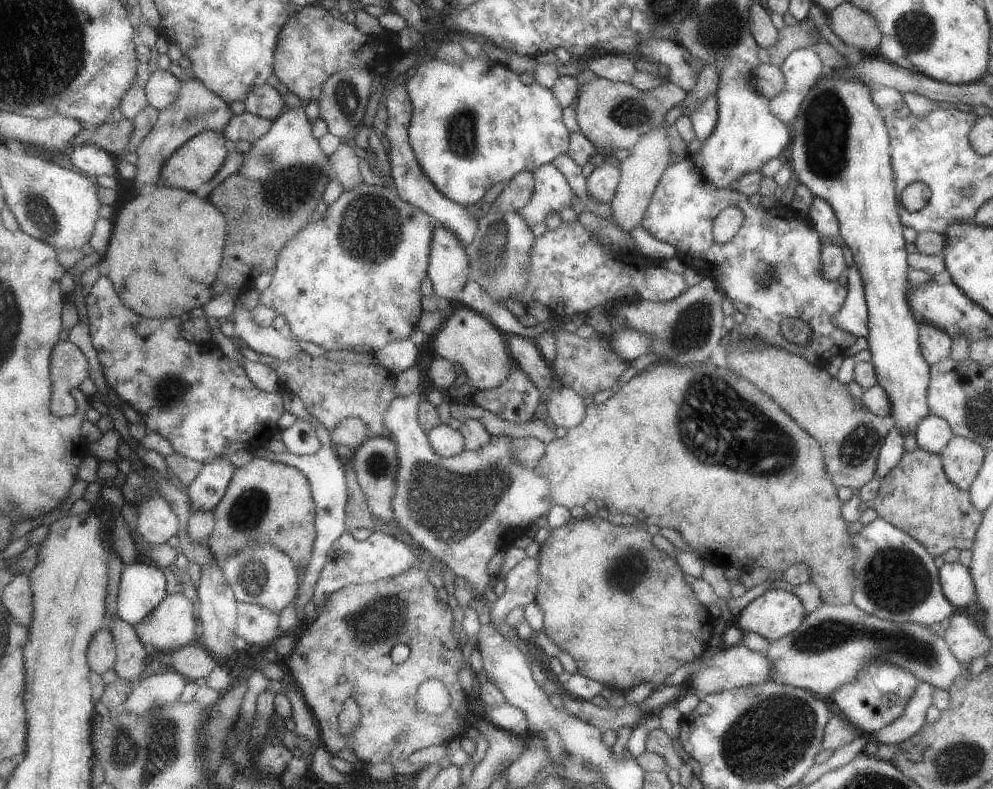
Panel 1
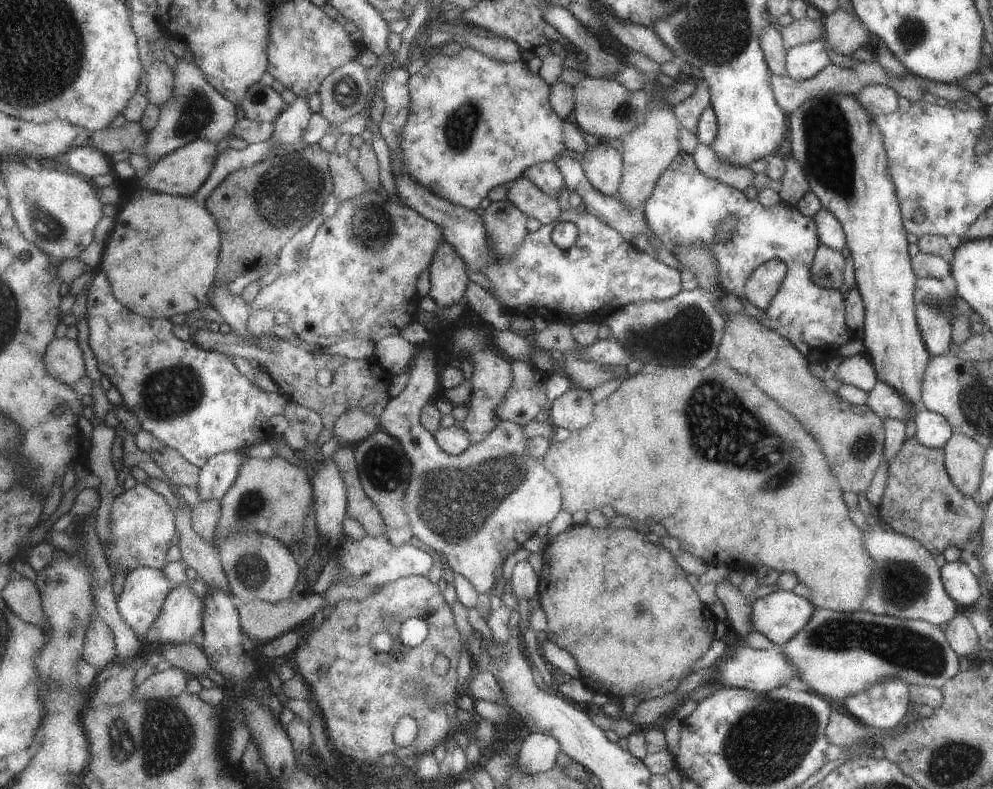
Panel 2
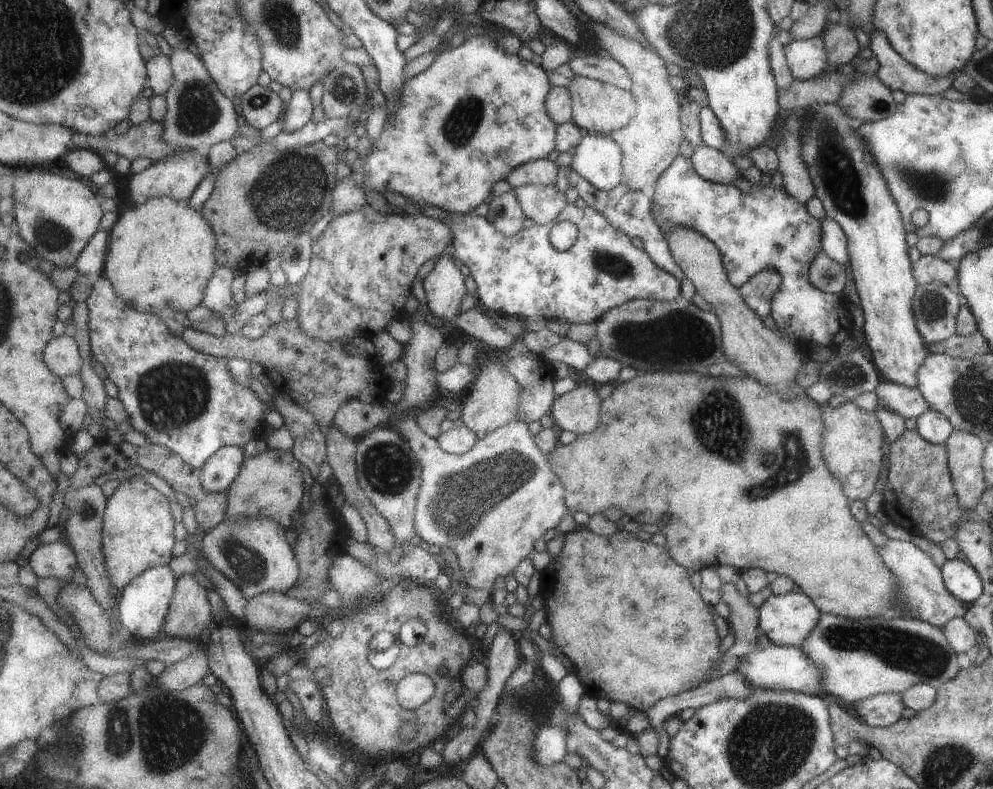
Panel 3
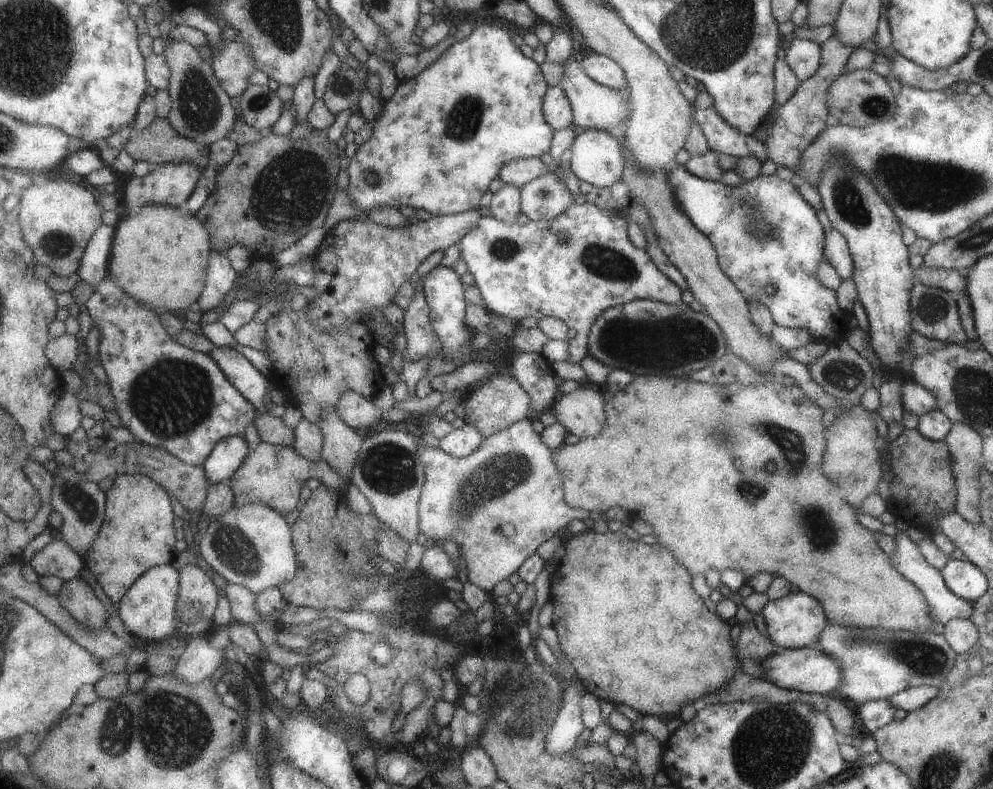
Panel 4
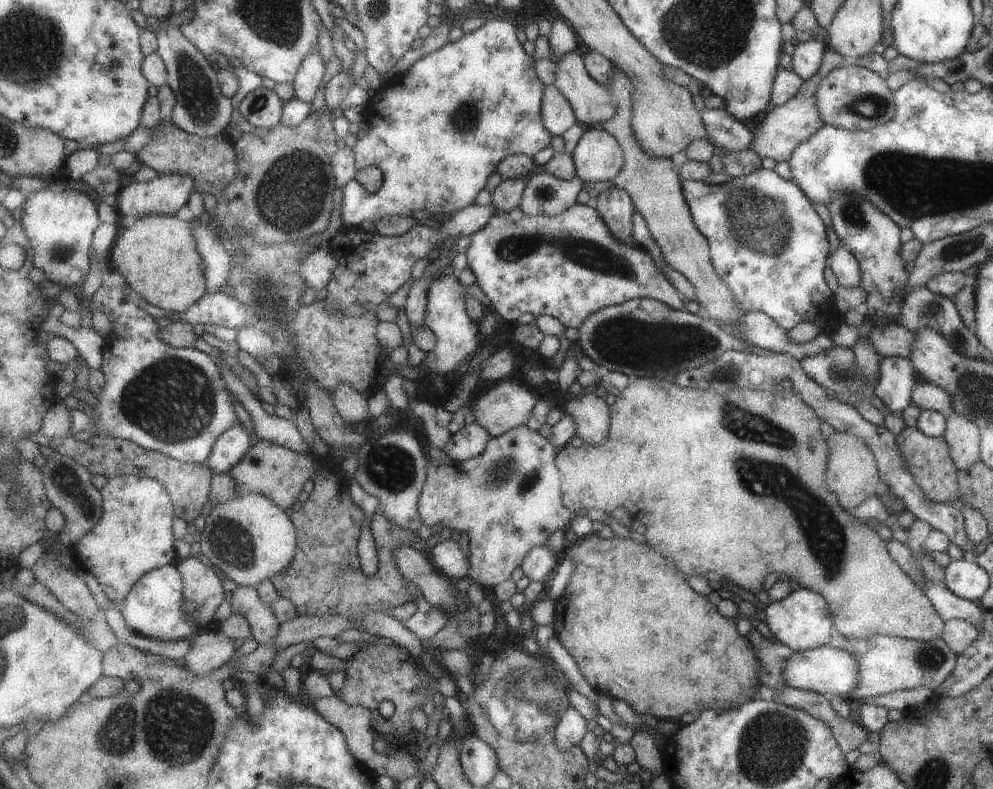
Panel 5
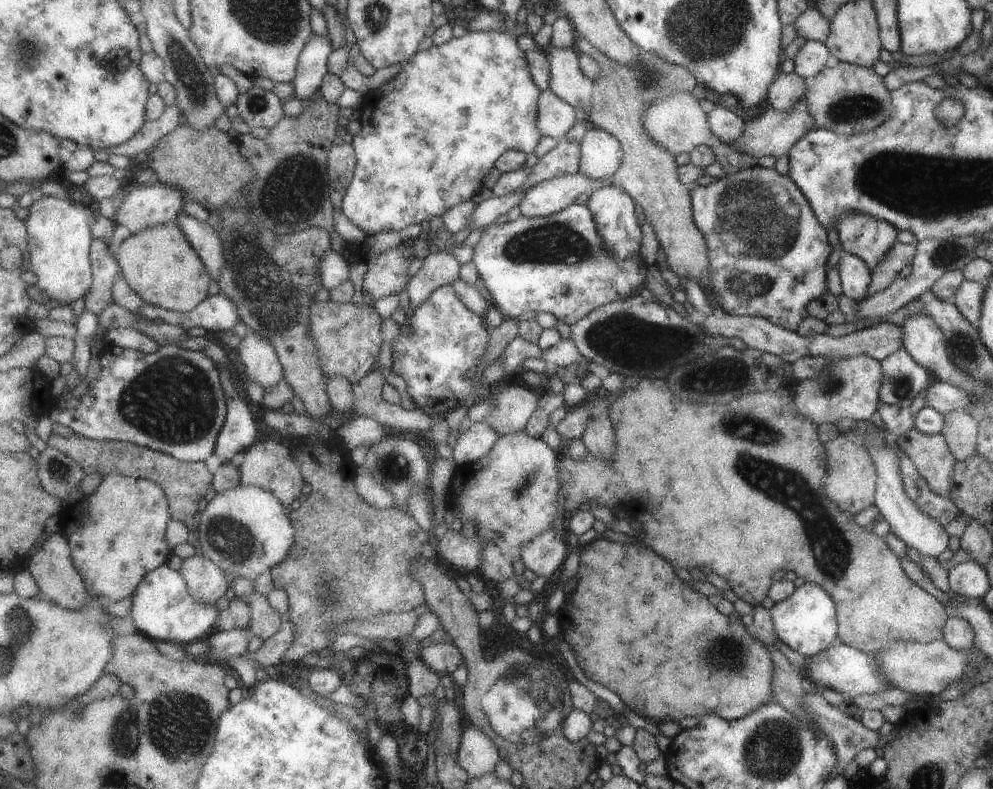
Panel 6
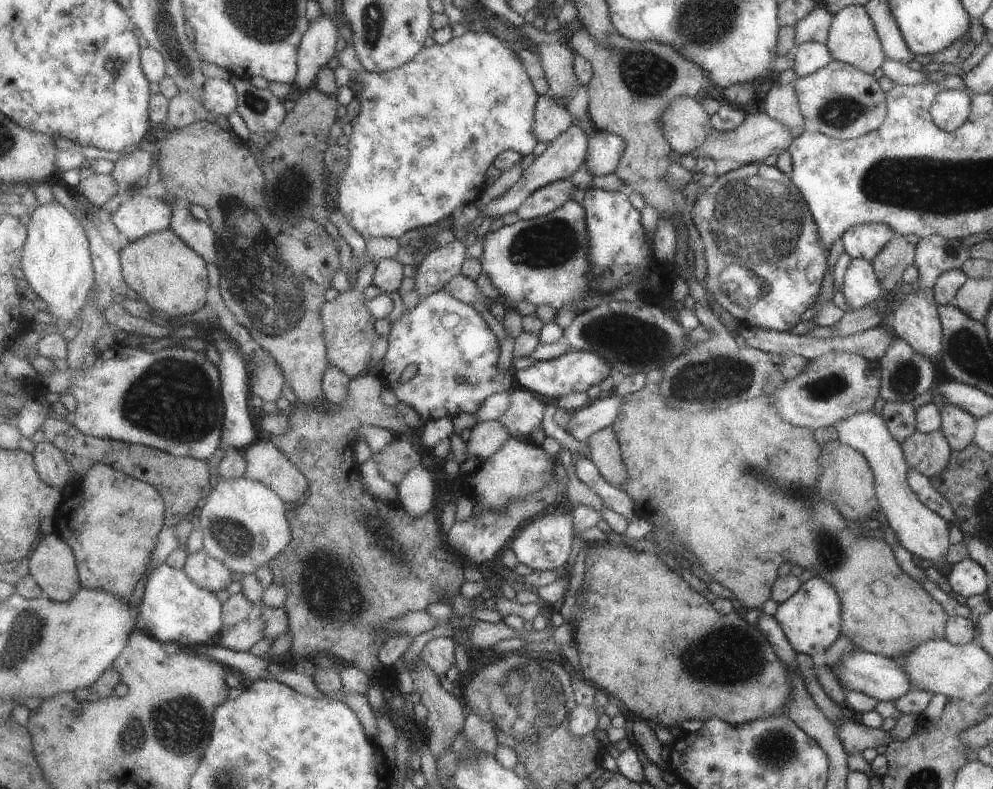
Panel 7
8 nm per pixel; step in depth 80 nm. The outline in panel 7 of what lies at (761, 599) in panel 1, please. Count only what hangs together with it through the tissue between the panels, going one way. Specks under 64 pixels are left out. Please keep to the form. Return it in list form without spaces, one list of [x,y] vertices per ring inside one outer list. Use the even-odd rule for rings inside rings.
[[[813,576],[777,605],[773,618],[795,653],[802,652],[817,659],[840,635],[839,611],[839,599],[833,587],[821,577]]]

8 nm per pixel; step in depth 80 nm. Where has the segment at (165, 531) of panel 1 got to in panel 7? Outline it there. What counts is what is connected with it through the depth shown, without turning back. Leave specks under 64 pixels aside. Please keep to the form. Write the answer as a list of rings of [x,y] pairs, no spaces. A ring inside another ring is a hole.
[[[98,463],[75,482],[72,496],[59,505],[55,513],[55,532],[74,550],[83,589],[96,589],[127,599],[141,580],[149,574],[151,554],[157,546],[157,536],[166,525],[166,502],[156,485],[125,475],[111,465]]]

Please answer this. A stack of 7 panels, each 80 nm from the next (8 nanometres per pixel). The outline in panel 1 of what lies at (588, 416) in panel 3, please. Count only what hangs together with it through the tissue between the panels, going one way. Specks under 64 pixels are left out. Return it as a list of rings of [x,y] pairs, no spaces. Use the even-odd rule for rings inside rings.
[[[560,385],[546,400],[548,417],[545,419],[551,427],[576,427],[586,414],[584,396],[571,387]]]

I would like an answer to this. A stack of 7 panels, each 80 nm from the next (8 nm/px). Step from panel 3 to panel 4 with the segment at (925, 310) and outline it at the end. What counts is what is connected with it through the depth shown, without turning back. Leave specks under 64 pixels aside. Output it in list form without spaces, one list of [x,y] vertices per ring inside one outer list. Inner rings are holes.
[[[913,282],[909,292],[909,326],[927,339],[967,346],[969,338],[961,327],[953,296],[939,288]]]

